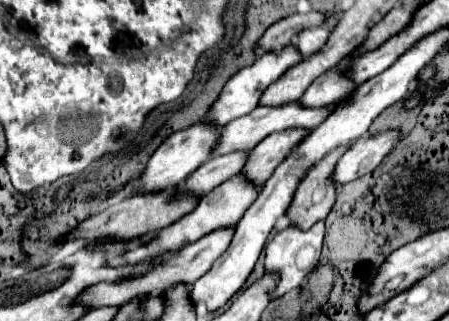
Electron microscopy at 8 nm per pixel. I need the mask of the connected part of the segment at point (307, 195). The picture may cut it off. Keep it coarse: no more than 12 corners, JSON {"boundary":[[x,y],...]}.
{"boundary":[[347,146],[335,148],[299,184],[287,210],[307,230],[325,220],[341,188],[333,172]]}

